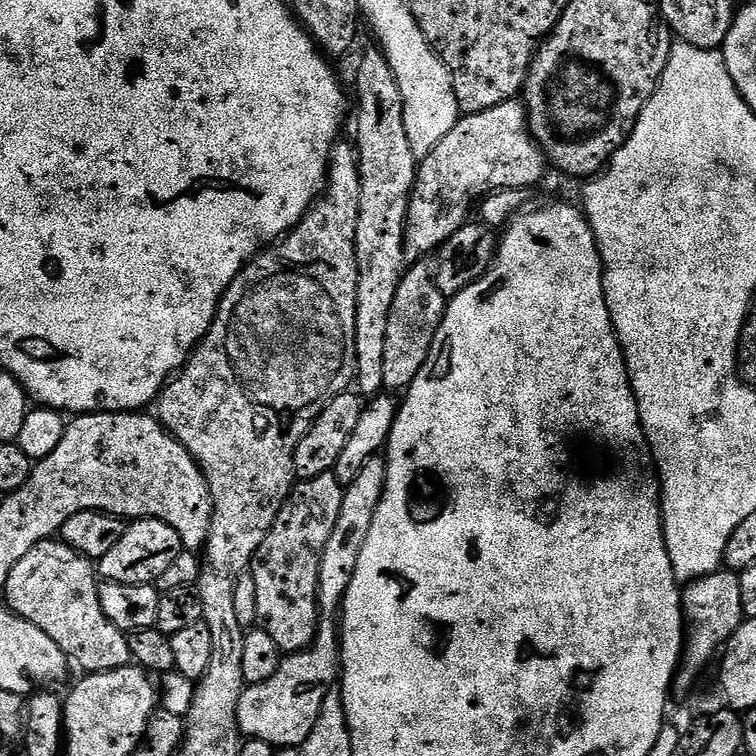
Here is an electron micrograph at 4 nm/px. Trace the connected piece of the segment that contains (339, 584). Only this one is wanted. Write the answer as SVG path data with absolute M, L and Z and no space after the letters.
M383 455L371 456L362 470L358 470L358 478L346 485L342 510L338 514L338 522L334 522L334 534L330 534L330 542L326 542L326 550L322 550L320 559L316 602L321 618L316 625L316 637L310 648L285 655L274 678L266 678L266 682L245 687L236 715L238 726L245 737L270 742L277 750L299 749L306 738L310 738L310 730L314 730L314 722L318 722L322 702L326 694L333 691L340 670L340 633L337 621L332 621L328 616L341 611L354 570L358 570L358 554L362 554L362 546L366 546L370 522L374 522L376 507L384 493L387 469Z

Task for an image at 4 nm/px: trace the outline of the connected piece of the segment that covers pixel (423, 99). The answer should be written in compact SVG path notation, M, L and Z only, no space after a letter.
M364 2L360 6L360 15L372 27L377 40L375 43L394 72L402 96L406 138L410 138L412 153L417 161L422 161L462 117L450 70L446 70L446 66L436 57L436 51L426 42L412 12L405 11L404 16L380 16L378 5Z

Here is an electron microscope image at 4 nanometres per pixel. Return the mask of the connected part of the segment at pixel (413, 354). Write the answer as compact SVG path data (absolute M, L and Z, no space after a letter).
M424 262L413 263L400 277L394 306L390 306L390 322L386 322L386 355L382 361L382 378L389 393L400 394L418 378L418 370L426 362L444 317L446 298L438 290L433 269Z

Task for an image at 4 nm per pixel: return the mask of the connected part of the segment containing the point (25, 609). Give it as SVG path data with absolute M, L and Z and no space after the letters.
M59 538L43 540L10 570L10 578L6 578L6 586L2 589L3 603L7 604L10 611L26 618L26 622L34 622L38 630L43 630L58 646L73 665L85 668L85 673L109 672L119 668L129 667L133 663L130 646L125 632L106 614L102 614L102 602L98 602L98 572L93 561L78 554L71 546Z

